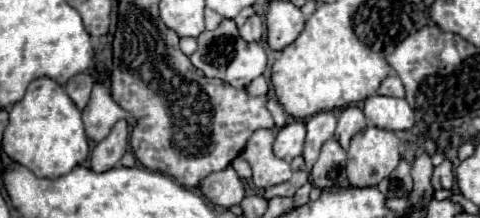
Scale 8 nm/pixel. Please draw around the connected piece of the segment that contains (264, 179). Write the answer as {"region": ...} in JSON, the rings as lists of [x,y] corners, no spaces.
{"region":[[[269,128],[255,130],[247,146],[241,152],[241,156],[249,162],[253,170],[253,184],[257,188],[269,188],[275,184],[283,184],[293,174],[291,166],[273,154],[271,150],[273,138],[275,138],[275,132]]]}

